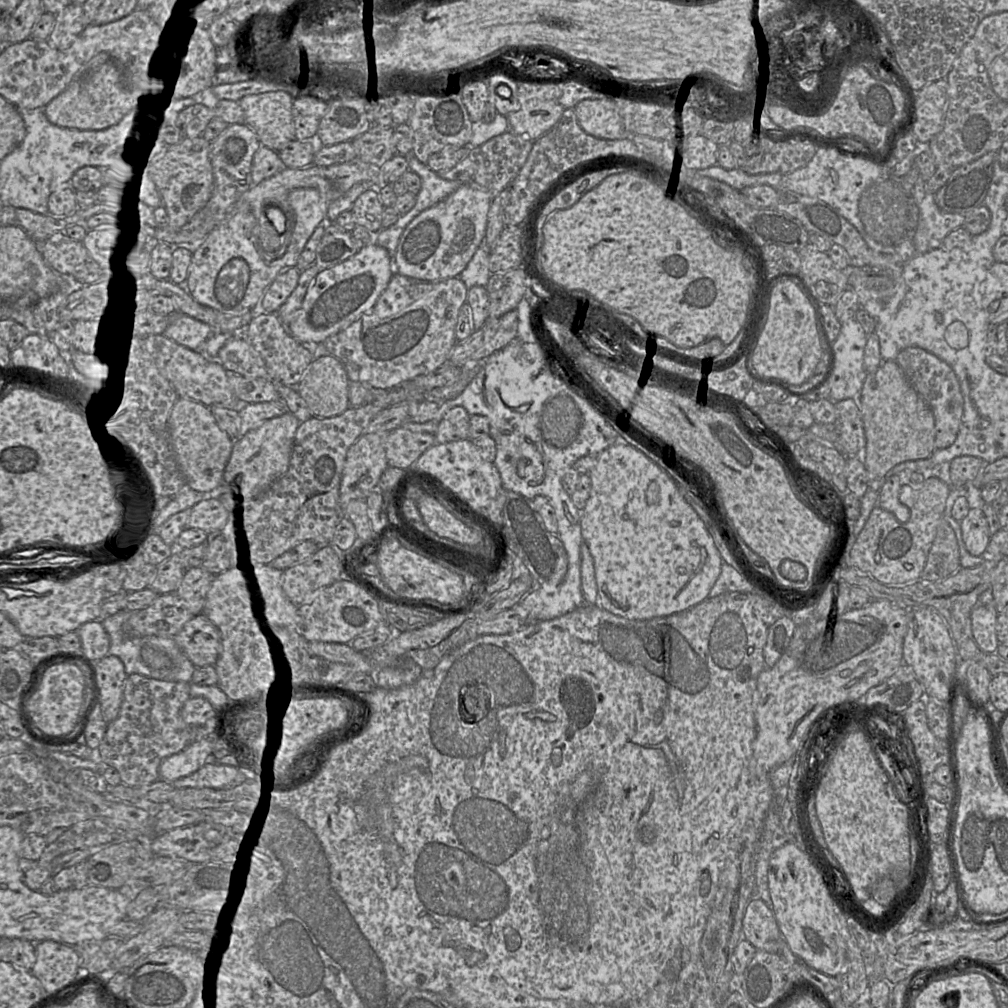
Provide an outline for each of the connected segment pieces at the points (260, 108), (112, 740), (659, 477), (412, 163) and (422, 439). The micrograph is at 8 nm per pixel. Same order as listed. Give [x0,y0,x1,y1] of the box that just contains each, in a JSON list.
[[237,91,298,152],[98,674,190,788],[580,444,723,620],[398,153,461,220],[385,427,436,470]]

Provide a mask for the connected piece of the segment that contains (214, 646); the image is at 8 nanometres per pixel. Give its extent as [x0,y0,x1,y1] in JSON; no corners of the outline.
[173,613,222,668]

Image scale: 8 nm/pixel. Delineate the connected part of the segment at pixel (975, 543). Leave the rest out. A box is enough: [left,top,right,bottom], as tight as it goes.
[959,508,990,556]

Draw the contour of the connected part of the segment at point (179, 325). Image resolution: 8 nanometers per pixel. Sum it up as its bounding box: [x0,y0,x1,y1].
[163,314,214,351]

